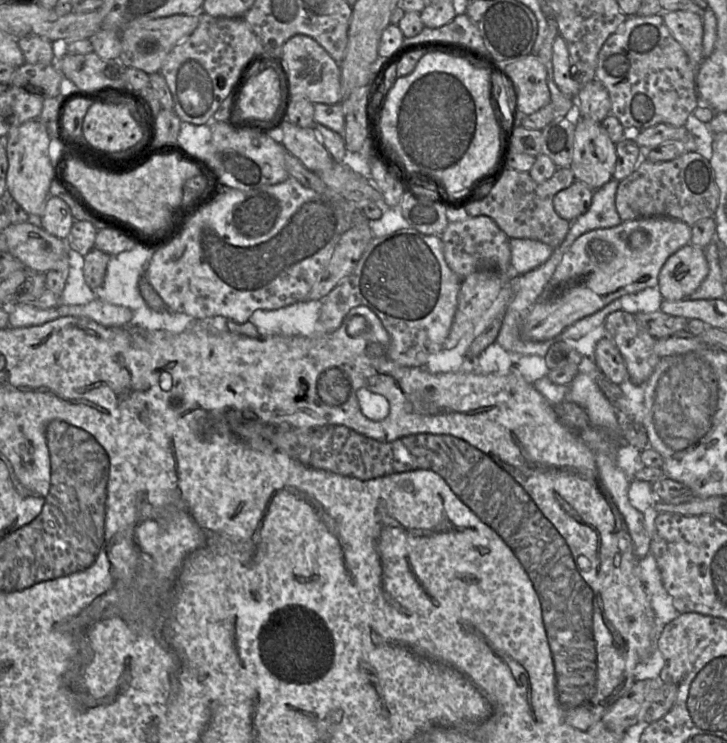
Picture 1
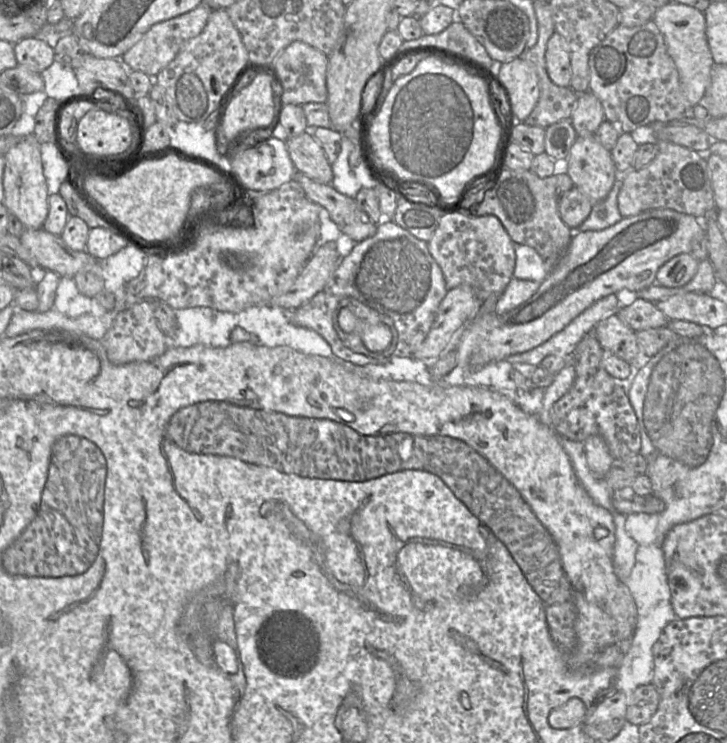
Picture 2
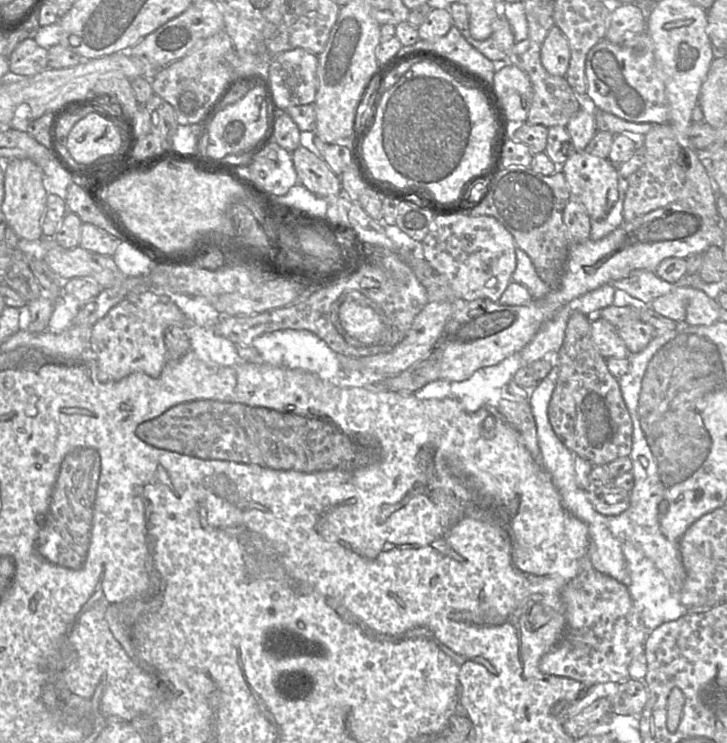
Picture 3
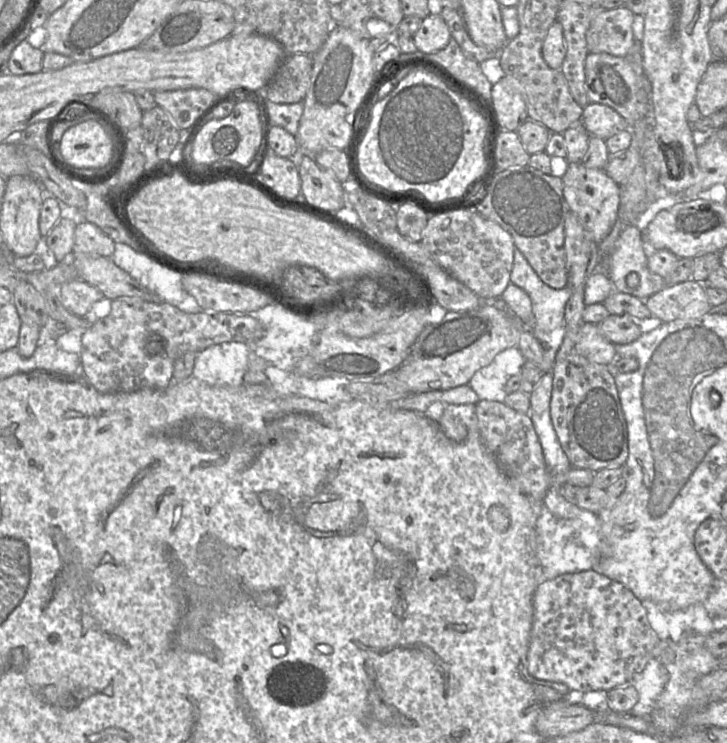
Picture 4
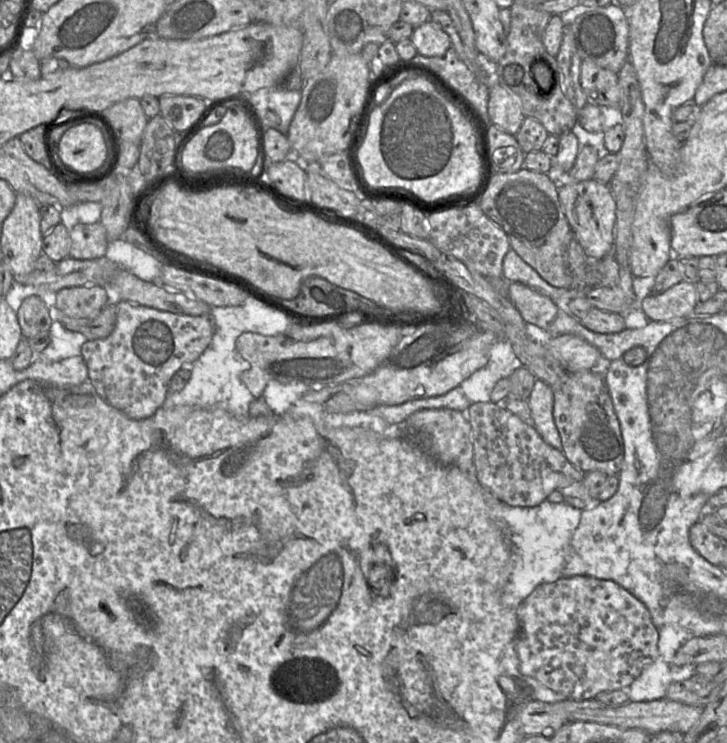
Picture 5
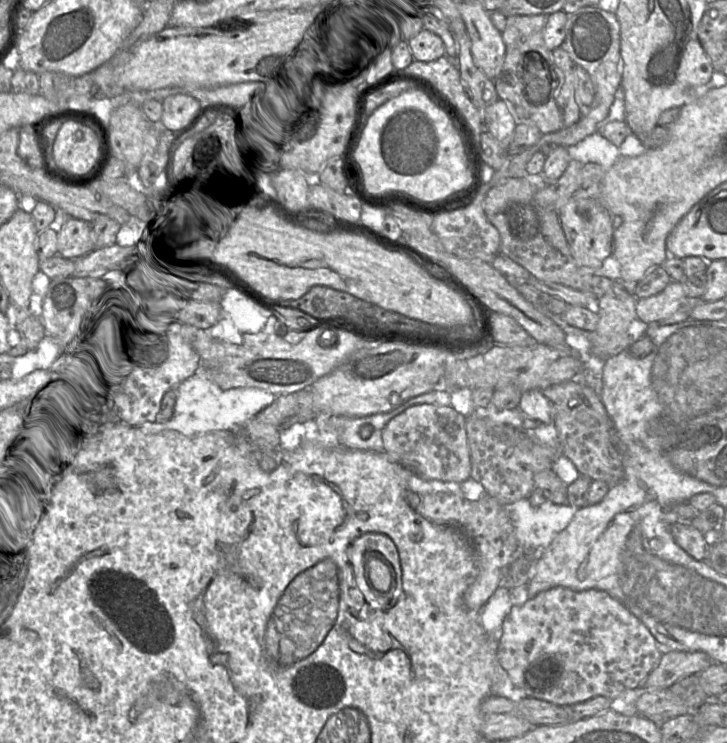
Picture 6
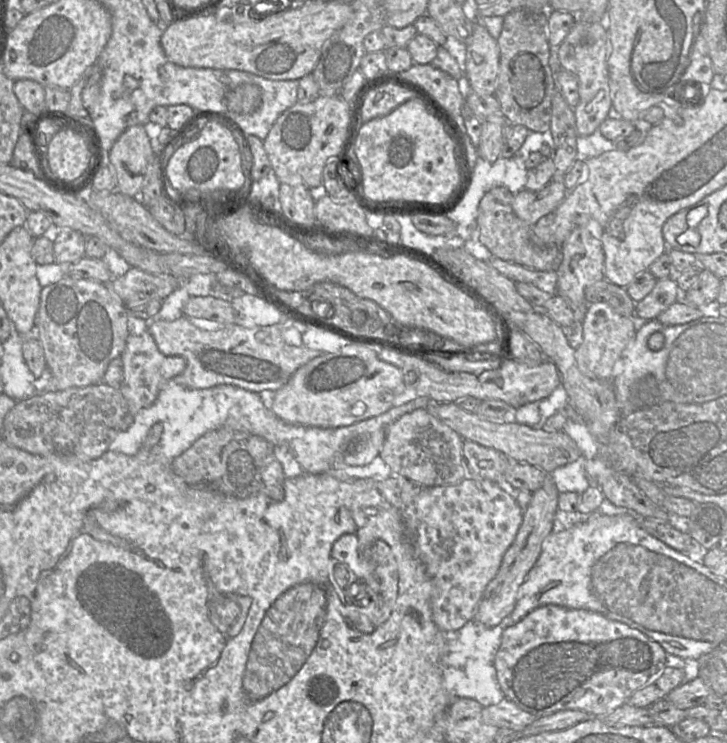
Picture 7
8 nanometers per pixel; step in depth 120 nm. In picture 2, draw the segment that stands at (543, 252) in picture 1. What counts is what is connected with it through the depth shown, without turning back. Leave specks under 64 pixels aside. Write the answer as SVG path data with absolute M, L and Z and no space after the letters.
M514 243L516 264L513 277L520 280L531 280L542 283L550 269L540 255L531 247Z

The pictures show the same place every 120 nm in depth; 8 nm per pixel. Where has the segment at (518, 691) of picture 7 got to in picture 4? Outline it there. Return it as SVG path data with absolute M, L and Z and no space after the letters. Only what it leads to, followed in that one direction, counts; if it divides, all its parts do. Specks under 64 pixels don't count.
M594 570L562 574L535 589L526 671L537 679L563 683L570 691L608 691L632 684L653 657L658 641L641 601L627 587Z

